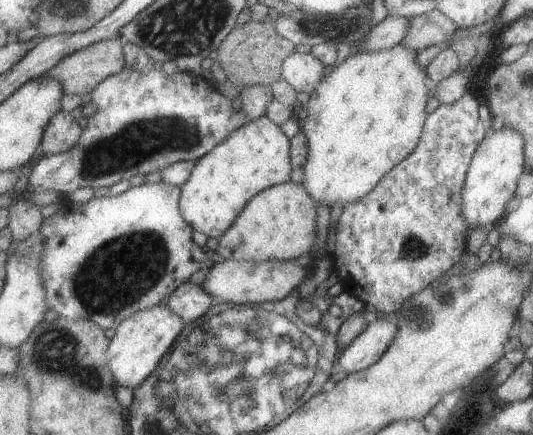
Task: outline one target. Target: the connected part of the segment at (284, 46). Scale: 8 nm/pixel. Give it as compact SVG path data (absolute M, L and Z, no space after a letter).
M271 18L266 22L249 20L244 25L237 25L235 30L231 31L220 47L217 60L227 79L236 86L269 86L281 77L281 63L294 52L293 43L278 35Z

